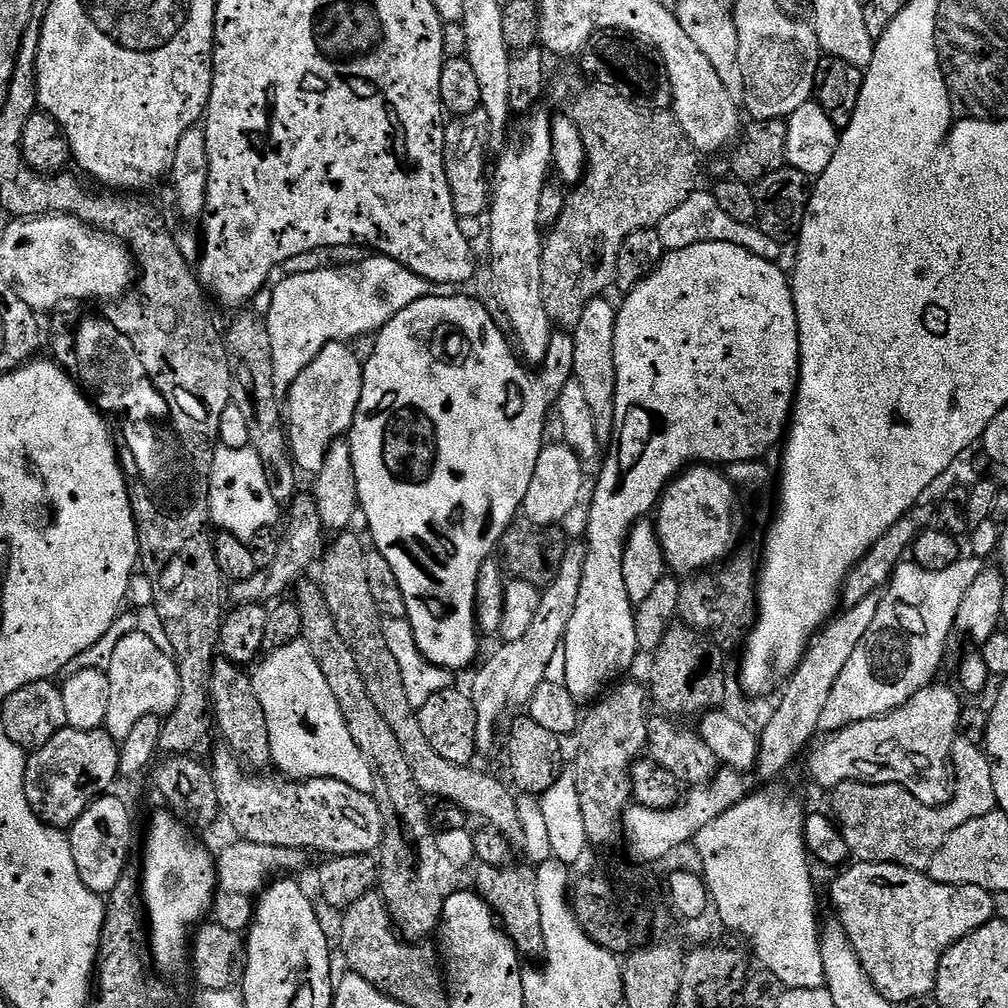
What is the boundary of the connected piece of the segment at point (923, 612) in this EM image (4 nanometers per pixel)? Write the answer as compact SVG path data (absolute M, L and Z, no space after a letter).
M904 562L892 573L886 585L888 593L880 596L880 605L862 642L854 646L846 666L842 666L842 674L838 674L838 682L834 682L834 690L830 690L830 698L826 698L826 706L822 709L820 719L821 733L839 732L847 724L886 714L905 704L909 696L935 677L932 675L940 664L940 651L947 644L948 635L954 632L956 611L966 587L962 564L957 562L941 572L931 572L920 568L916 563Z

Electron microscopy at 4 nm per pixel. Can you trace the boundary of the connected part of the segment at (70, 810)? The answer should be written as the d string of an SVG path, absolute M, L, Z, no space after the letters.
M65 726L50 742L35 749L24 765L24 793L28 805L39 820L52 828L71 829L72 823L88 809L93 800L105 795L120 773L120 748L107 730L78 730Z

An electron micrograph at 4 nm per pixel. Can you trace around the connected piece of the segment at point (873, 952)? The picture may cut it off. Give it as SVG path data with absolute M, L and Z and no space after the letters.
M853 863L840 875L830 890L830 898L838 916L837 923L848 936L848 944L868 981L894 1006L907 1000L916 1000L933 991L936 986L936 971L944 952L951 944L958 943L974 930L986 926L994 919L996 911L992 902L993 893L982 886L969 884L943 884L914 868L897 864Z

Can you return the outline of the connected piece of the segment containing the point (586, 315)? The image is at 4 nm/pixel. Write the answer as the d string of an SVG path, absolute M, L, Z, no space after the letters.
M605 298L589 301L581 310L581 320L571 333L574 344L573 377L581 384L590 408L596 439L604 442L613 431L616 422L614 398L616 397L616 367L614 366L614 326L617 309Z

